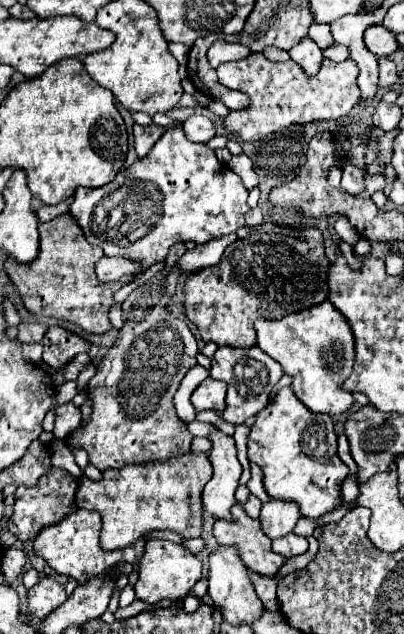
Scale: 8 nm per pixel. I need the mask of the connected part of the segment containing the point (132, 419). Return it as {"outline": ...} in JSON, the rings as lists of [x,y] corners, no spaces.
{"outline":[[[181,242],[171,246],[165,258],[165,274],[159,276],[157,272],[123,302],[123,328],[111,350],[97,364],[97,374],[87,384],[87,398],[93,406],[91,416],[65,440],[71,448],[83,448],[89,454],[89,464],[101,472],[127,464],[155,462],[191,450],[193,436],[175,412],[173,394],[187,370],[197,364],[195,354],[199,346],[183,320],[165,320],[177,278],[181,276],[175,274],[177,264],[185,250]]]}

